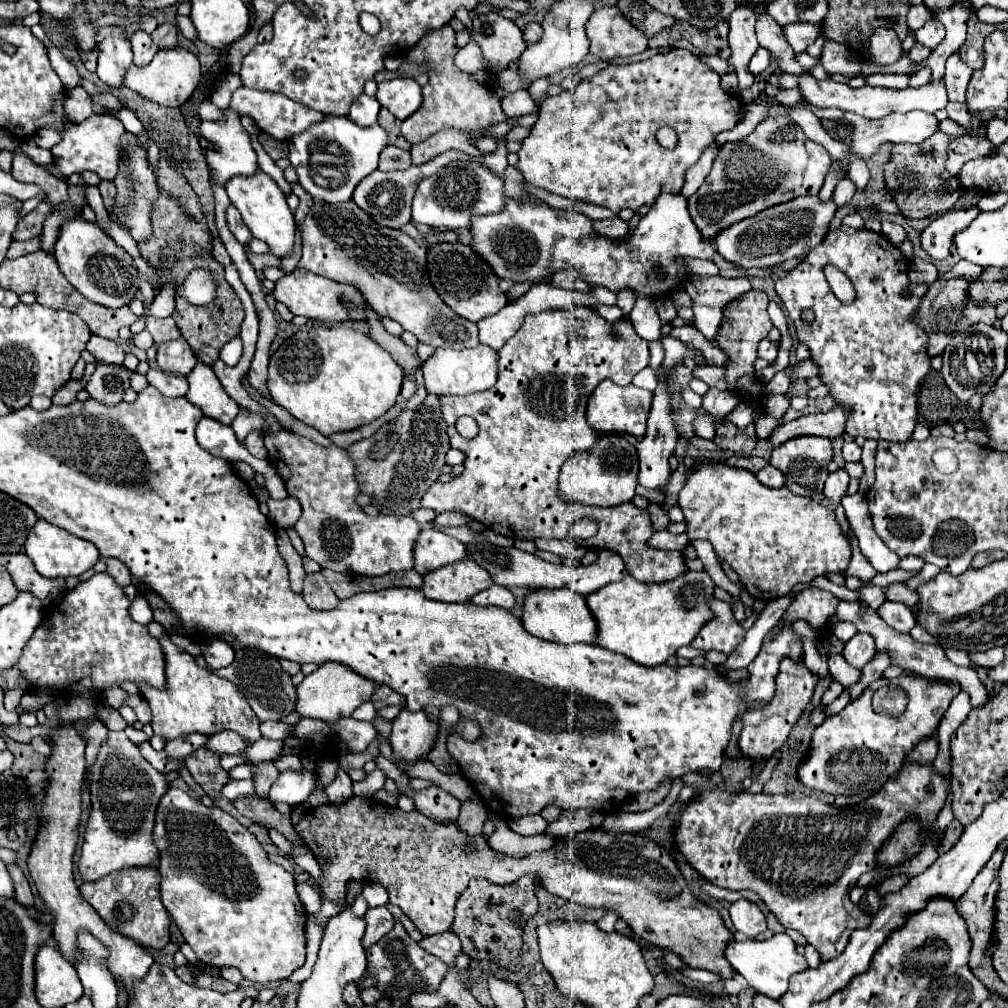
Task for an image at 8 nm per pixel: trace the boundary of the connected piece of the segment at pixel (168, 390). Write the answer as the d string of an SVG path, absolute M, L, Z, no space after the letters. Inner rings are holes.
M150 367L146 373L146 379L150 385L160 389L168 397L184 397L188 393L188 381L186 377L178 377L172 373L164 373L158 367Z

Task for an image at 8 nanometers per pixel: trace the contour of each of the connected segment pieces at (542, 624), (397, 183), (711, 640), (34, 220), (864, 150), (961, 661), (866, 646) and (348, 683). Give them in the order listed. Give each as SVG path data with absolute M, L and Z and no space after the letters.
M530 591L524 597L520 621L524 629L540 639L556 643L594 643L596 639L596 621L586 605L582 595L574 591Z
M446 151L442 155L438 155L436 159L424 163L424 165L412 165L406 171L374 171L372 175L364 177L356 191L354 191L354 203L364 209L376 223L382 223L384 227L392 227L392 229L400 229L404 223L410 221L410 205L412 205L412 197L414 191L418 187L418 183L426 177L426 175L434 175L436 171L440 171L442 167L446 167L450 161L476 161L476 157L470 157L462 151Z
M716 597L712 599L712 613L714 617L702 627L700 635L696 635L696 639L690 645L704 651L718 649L724 653L732 653L736 645L744 639L746 631L734 619L730 605Z
M44 201L44 203L40 203L34 211L30 211L30 213L16 225L16 229L14 229L14 233L12 233L12 241L28 241L28 239L40 235L42 223L44 223L44 219L50 215L50 207L52 207L52 205L50 205L48 201Z
M910 111L906 115L892 113L892 115L886 115L884 119L874 119L874 121L872 119L864 119L864 117L856 115L856 113L846 113L844 119L854 127L850 153L860 157L862 161L874 157L882 143L922 143L932 133L936 133L936 127L938 127L936 117L930 115L930 113L924 113L924 111Z
M946 649L946 655L948 655L948 659L950 659L952 663L956 663L956 665L962 665L962 667L970 667L970 665L972 665L970 659L968 659L968 653L964 653L964 651Z
M856 633L856 635L844 645L842 655L844 655L844 659L846 659L850 665L854 665L856 669L862 669L862 667L868 663L868 659L872 659L872 655L876 653L876 647L874 647L874 645L876 645L876 643L874 643L872 635L868 635L868 633Z
M324 663L316 671L304 677L304 681L298 685L298 703L296 713L312 719L324 719L324 721L336 721L340 717L350 717L350 713L360 707L362 703L370 701L376 685L368 679L362 679L362 675L356 675L354 671L348 671L348 667L340 663Z

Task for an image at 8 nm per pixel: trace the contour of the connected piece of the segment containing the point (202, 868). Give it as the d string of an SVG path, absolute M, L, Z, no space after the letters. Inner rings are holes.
M170 787L158 803L152 833L152 841L158 847L158 869L162 873L162 903L202 963L238 967L244 979L258 985L282 981L304 965L304 925L308 913L298 899L294 877L284 867L268 861L266 851L244 825L226 811L206 807L188 793Z

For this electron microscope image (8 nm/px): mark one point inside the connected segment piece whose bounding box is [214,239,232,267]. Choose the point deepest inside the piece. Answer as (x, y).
(220, 255)

